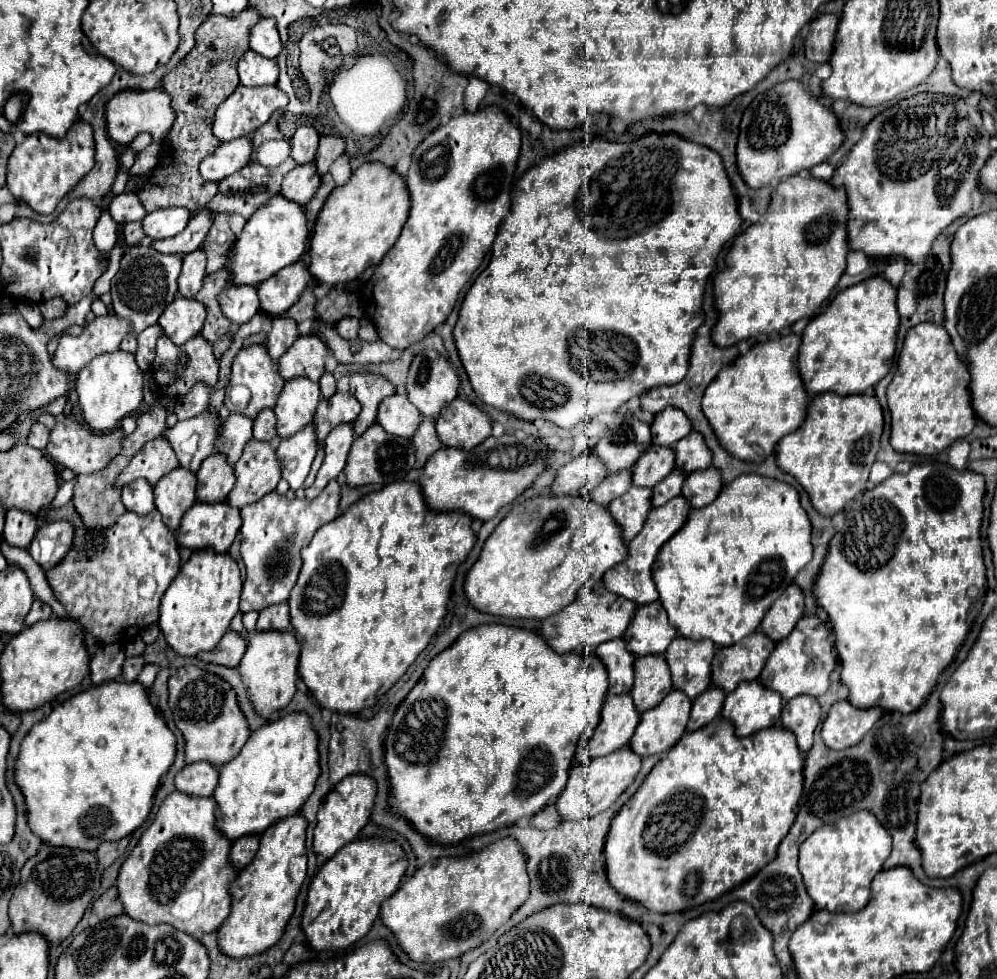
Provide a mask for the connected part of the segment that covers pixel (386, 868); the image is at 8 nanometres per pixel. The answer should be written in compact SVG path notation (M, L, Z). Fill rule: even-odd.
M365 837L339 849L335 857L323 863L309 887L301 921L309 945L317 951L337 951L365 937L379 917L381 903L397 891L407 867L409 859L403 847L391 839Z

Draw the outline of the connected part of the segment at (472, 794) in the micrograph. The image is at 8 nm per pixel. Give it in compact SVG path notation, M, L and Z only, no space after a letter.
M479 625L465 631L451 647L447 647L431 665L427 673L423 673L419 685L411 689L411 693L403 699L395 717L391 721L387 739L385 739L385 761L389 769L389 783L391 783L391 809L403 815L419 833L429 837L437 843L459 843L465 837L481 835L495 831L503 825L513 825L521 817L535 815L549 803L557 801L561 795L571 763L577 753L577 743L587 727L589 721L597 721L601 717L601 709L607 695L607 667L597 655L579 655L579 653L555 653L547 639L539 631L521 629L521 627L507 627L507 625Z

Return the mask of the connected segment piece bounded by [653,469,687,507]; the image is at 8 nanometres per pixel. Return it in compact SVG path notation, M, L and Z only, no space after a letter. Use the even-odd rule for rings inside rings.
M681 469L671 471L667 479L663 479L659 485L653 487L653 507L665 505L669 499L681 495L681 487L685 479L687 479L687 473L683 473Z

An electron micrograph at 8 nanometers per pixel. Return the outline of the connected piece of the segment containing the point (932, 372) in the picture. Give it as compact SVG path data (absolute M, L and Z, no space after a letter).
M919 323L909 329L895 377L887 387L887 403L891 411L891 445L901 453L937 455L973 431L977 415L971 403L969 371L943 325Z

